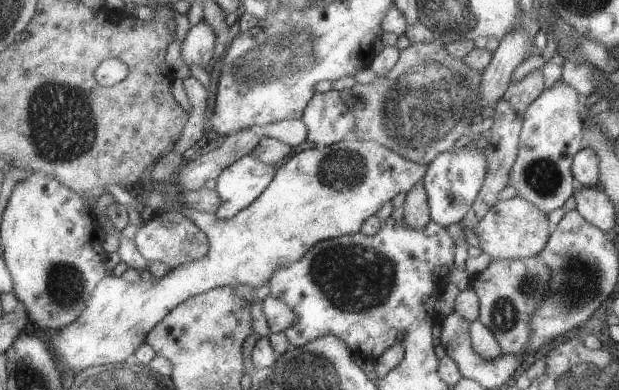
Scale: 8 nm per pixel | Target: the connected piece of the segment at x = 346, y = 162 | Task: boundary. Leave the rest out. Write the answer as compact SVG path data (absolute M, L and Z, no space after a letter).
M349 137L330 146L314 147L293 155L276 168L272 180L259 197L230 218L221 219L214 213L198 212L178 205L178 211L208 237L207 253L150 281L128 282L121 276L106 275L91 291L79 317L57 330L57 339L55 343L49 343L49 347L60 368L73 369L75 373L91 366L124 362L145 341L147 332L184 299L216 287L245 284L256 288L266 285L278 267L297 261L318 241L359 232L364 219L397 193L409 192L413 185L421 182L425 171L426 165L402 158L376 141Z

